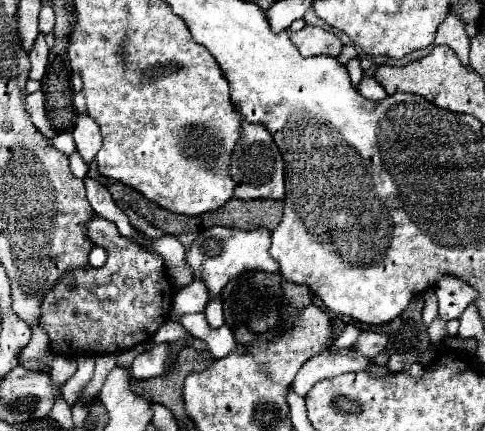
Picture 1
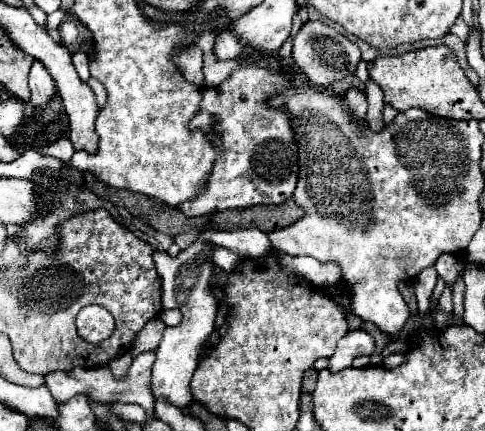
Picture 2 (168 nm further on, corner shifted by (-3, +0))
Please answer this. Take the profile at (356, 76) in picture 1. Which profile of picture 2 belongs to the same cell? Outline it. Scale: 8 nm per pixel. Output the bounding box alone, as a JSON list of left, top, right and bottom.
[346,87,368,119]

